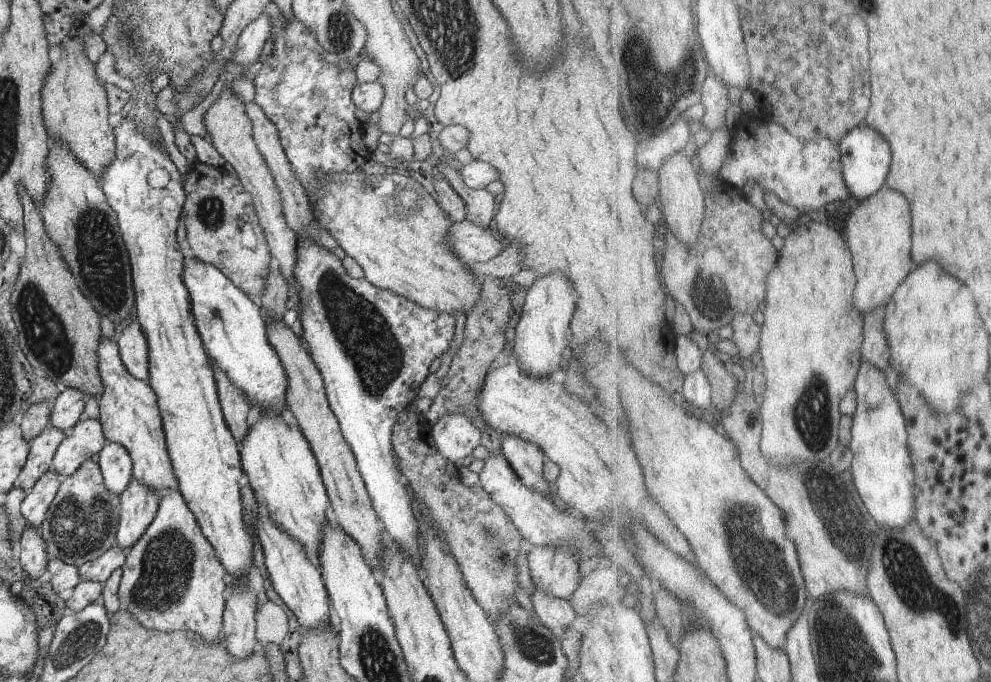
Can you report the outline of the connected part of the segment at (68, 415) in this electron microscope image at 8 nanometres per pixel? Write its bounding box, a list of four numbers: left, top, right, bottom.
[51,387,86,433]

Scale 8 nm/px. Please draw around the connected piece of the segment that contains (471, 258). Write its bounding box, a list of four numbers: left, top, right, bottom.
[448,219,508,268]

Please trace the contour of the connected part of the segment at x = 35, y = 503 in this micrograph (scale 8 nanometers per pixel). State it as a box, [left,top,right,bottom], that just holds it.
[21,469,61,528]

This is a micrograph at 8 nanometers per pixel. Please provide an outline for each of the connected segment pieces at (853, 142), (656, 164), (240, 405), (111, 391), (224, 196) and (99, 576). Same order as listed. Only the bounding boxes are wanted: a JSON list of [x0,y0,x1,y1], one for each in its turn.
[[842,126,892,200],[638,102,708,170],[210,358,252,443],[96,335,179,497],[179,159,274,301],[78,543,127,583]]

